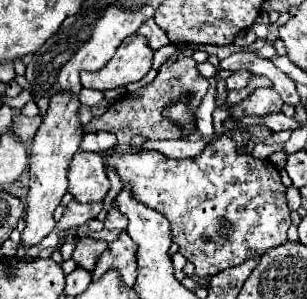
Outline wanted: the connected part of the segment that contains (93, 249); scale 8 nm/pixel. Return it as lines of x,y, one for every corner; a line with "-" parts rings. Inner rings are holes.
81,239
73,251
73,261
77,267
93,273
95,263
99,259
99,255
103,253
103,249
107,247
105,241
93,241
93,239

